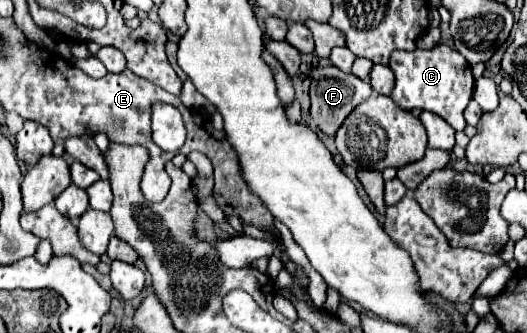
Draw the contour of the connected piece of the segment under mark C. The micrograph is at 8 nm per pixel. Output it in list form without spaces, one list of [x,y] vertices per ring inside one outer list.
[[[439,43],[433,49],[415,49],[415,51],[393,51],[389,59],[389,67],[395,73],[395,89],[391,93],[391,99],[405,111],[431,111],[443,117],[455,131],[463,131],[465,119],[463,111],[471,101],[473,91],[473,73],[469,63],[465,63],[465,57]]]

